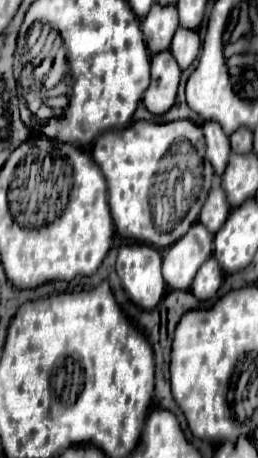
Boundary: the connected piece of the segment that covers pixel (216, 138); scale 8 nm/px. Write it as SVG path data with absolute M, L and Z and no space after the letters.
M213 120L203 124L203 132L205 132L205 138L207 138L207 158L211 160L211 164L215 168L215 174L221 176L225 166L227 166L229 154L231 154L229 136Z

